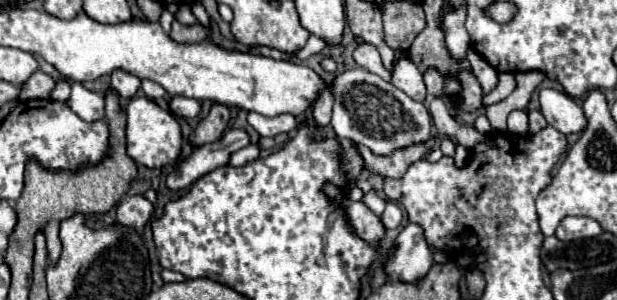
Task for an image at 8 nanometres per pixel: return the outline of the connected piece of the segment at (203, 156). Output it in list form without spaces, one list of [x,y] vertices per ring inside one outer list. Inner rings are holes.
[[[231,129],[221,141],[217,143],[209,143],[209,145],[201,145],[199,149],[193,151],[193,155],[181,163],[177,167],[177,171],[173,171],[167,177],[167,189],[169,191],[179,191],[179,189],[187,189],[195,179],[199,179],[201,175],[227,165],[229,155],[241,147],[249,145],[249,133],[243,129]]]

